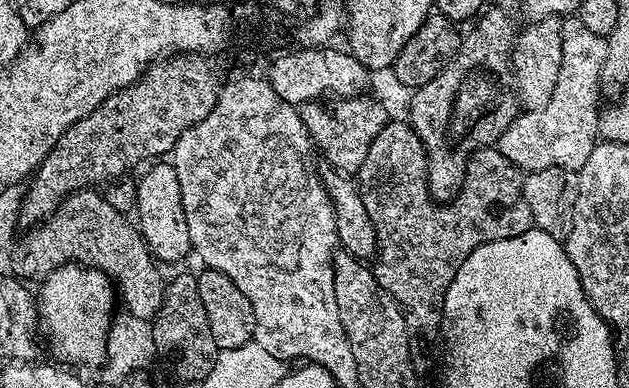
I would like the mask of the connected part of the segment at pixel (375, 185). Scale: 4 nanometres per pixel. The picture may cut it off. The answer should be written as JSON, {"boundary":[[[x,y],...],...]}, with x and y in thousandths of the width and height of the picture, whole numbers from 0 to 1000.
{"boundary":[[[620,307],[591,361],[585,399],[569,433],[566,469],[601,619],[601,675],[595,673],[591,683],[595,716],[639,794],[650,856],[660,871],[684,869],[688,858],[692,866],[698,856],[709,753],[725,698],[734,686],[734,670],[746,652],[777,621],[833,606],[833,595],[846,588],[849,567],[846,544],[839,544],[839,523],[833,523],[831,464],[831,438],[822,436],[812,415],[801,410],[790,379],[758,384],[741,420],[741,448],[728,505],[714,523],[692,523],[677,482],[677,381],[650,320],[644,309]]]}

